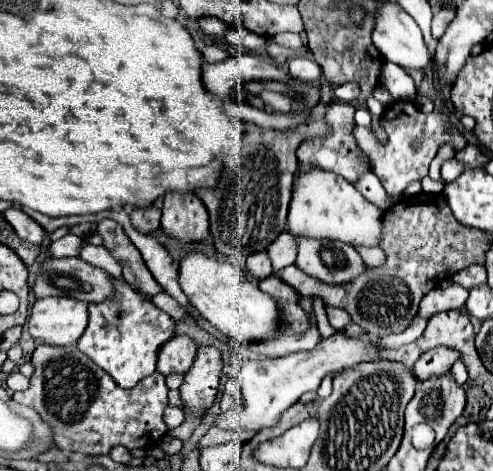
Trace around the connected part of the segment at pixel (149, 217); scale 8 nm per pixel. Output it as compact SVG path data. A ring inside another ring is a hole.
M153 203L151 207L141 207L141 209L135 207L131 211L131 221L139 231L151 233L161 223L161 207L157 203Z

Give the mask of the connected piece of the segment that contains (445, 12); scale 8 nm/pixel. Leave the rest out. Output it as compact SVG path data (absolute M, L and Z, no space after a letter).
M439 9L433 15L433 37L441 39L453 19L455 19L455 11L451 11L451 9Z

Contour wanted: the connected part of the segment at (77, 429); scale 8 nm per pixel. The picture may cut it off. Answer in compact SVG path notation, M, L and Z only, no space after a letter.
M37 345L31 363L35 365L31 385L27 391L13 393L13 399L33 407L51 425L53 443L59 449L79 451L83 455L107 455L115 445L137 449L145 447L145 439L159 441L167 433L163 411L169 405L169 389L165 377L157 371L139 381L131 391L123 391L111 375L87 359L77 347Z

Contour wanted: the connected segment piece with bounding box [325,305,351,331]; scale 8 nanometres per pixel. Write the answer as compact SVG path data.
M327 305L325 309L327 309L327 319L329 319L331 327L335 327L337 331L339 331L339 329L343 329L343 325L347 325L347 323L349 323L349 319L351 319L351 317L349 317L343 309L339 309L339 307L335 309L335 307Z

